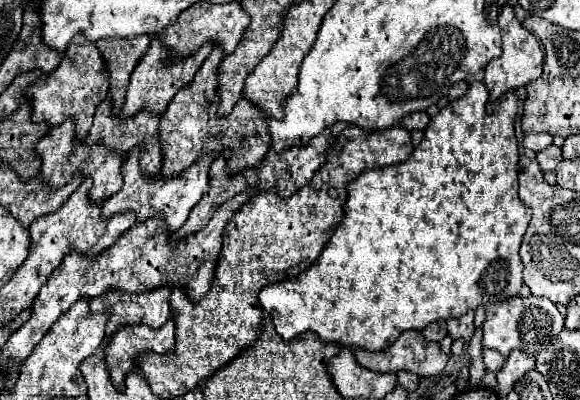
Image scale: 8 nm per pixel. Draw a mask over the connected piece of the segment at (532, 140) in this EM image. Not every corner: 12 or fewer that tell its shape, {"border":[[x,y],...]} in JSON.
{"border":[[528,134],[524,146],[534,152],[542,152],[552,144],[552,136]]}

